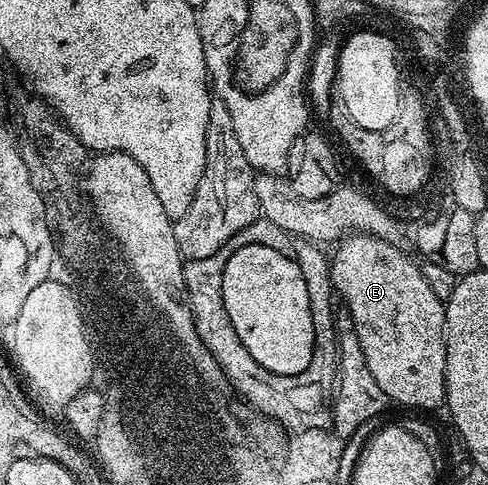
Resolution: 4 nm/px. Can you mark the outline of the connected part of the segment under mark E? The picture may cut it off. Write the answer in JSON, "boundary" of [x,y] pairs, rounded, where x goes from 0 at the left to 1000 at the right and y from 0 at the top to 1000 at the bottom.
{"boundary":[[[742,480],[713,482],[686,513],[676,536],[678,584],[693,614],[711,623],[717,672],[736,697],[764,786],[789,802],[803,833],[852,839],[859,852],[906,841],[916,821],[916,637],[895,604],[875,616],[879,592],[838,596],[838,588],[879,588],[865,548],[816,518],[811,503]]]}

